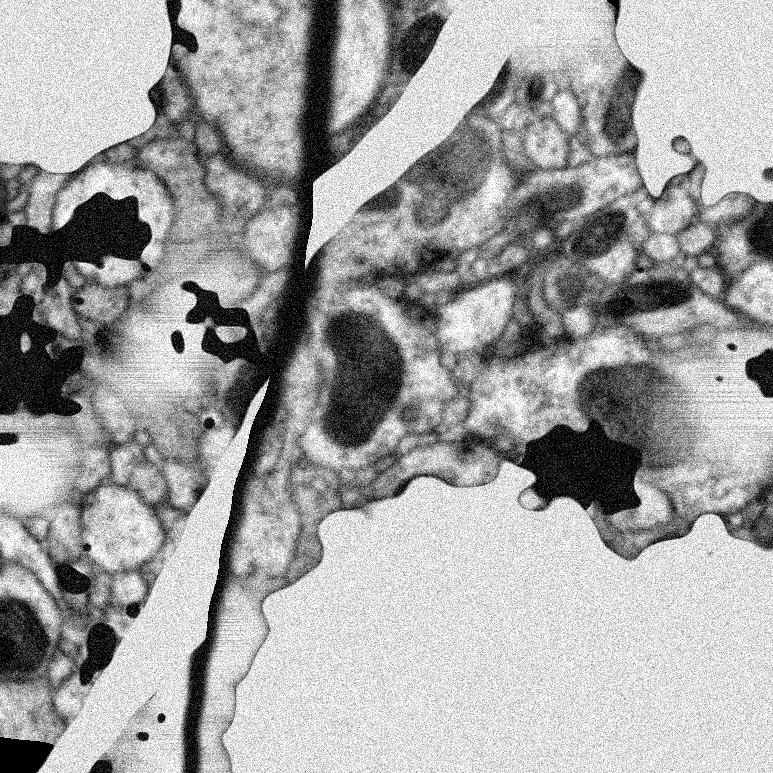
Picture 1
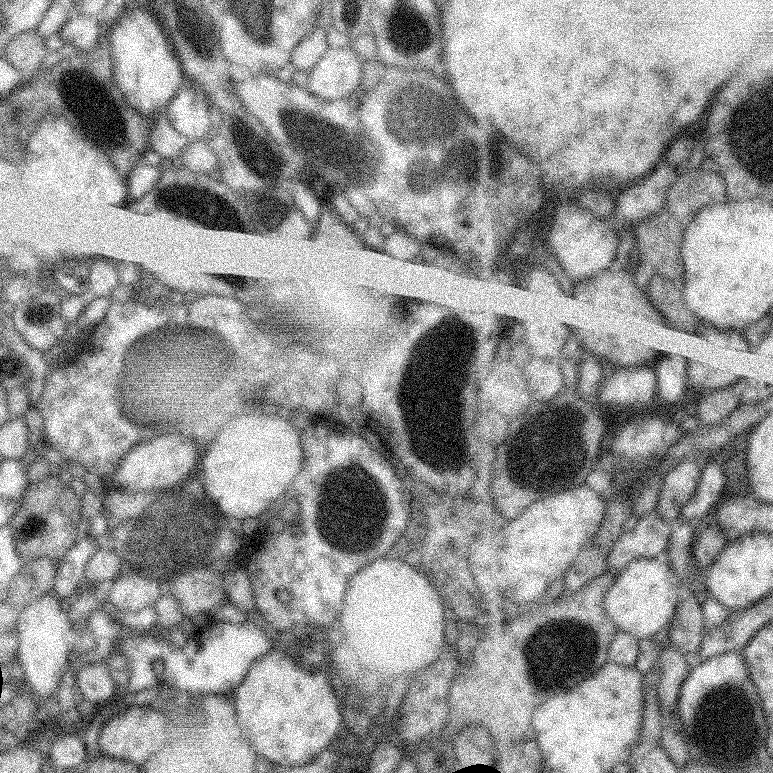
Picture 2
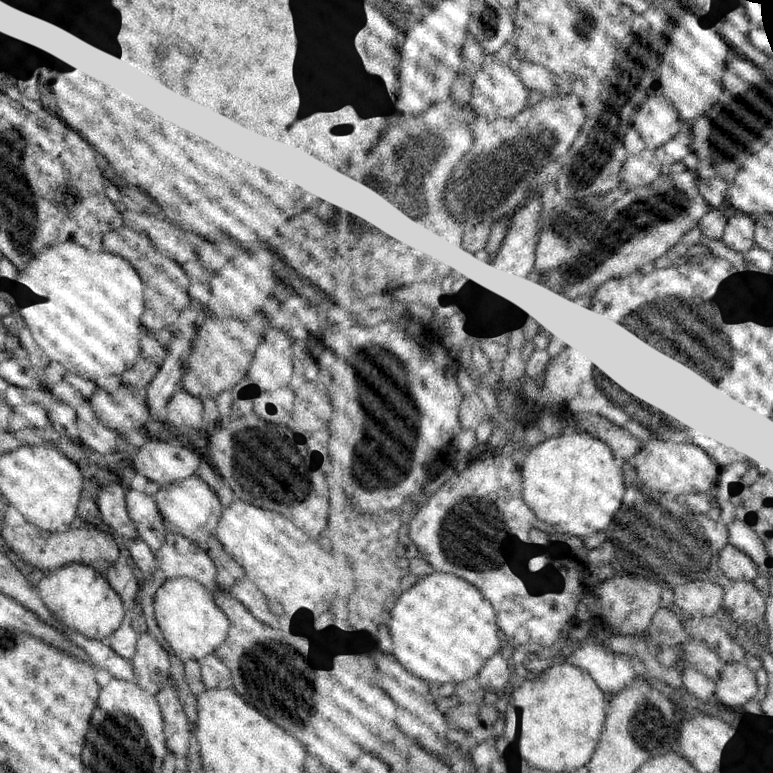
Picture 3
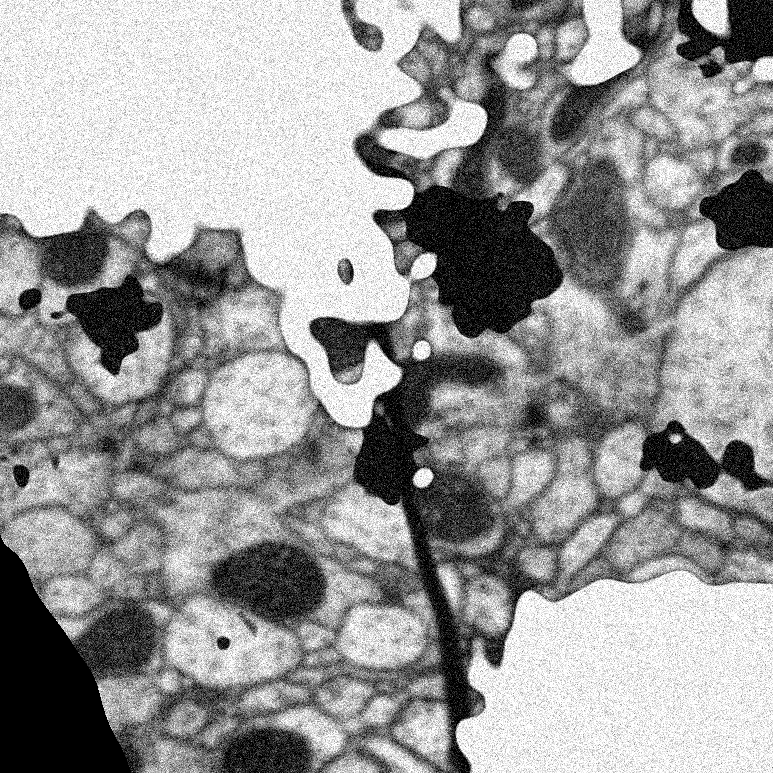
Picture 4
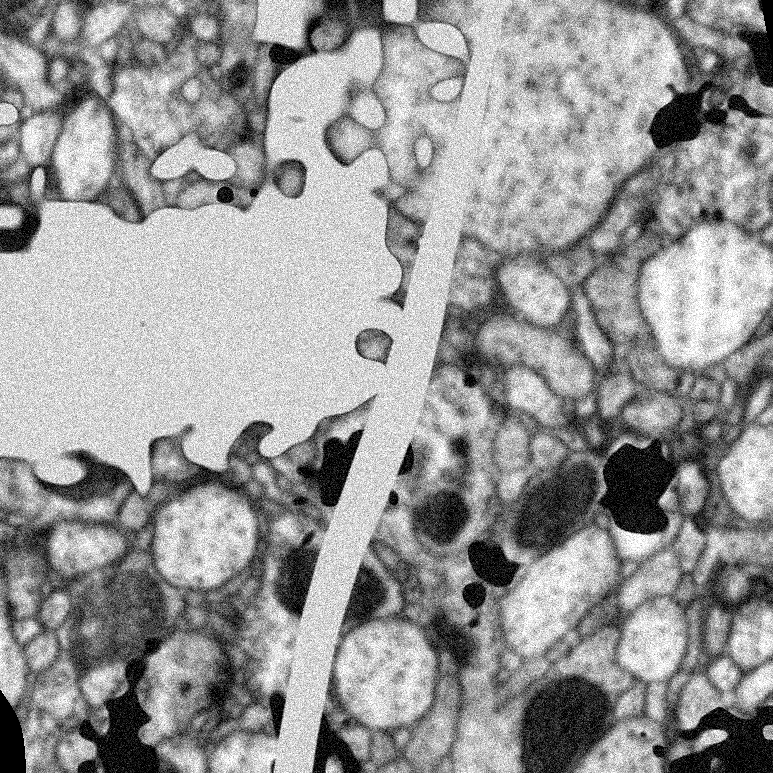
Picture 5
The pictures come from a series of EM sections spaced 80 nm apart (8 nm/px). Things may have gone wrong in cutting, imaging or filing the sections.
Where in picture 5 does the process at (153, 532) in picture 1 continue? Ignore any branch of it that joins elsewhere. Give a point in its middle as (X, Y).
(655, 641)

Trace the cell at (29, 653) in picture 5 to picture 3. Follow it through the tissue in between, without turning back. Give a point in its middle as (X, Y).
(734, 563)

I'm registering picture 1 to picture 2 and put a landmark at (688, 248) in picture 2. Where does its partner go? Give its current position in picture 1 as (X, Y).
(162, 212)

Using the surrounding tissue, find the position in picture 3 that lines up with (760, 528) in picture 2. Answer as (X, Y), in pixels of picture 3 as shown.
(75, 555)

